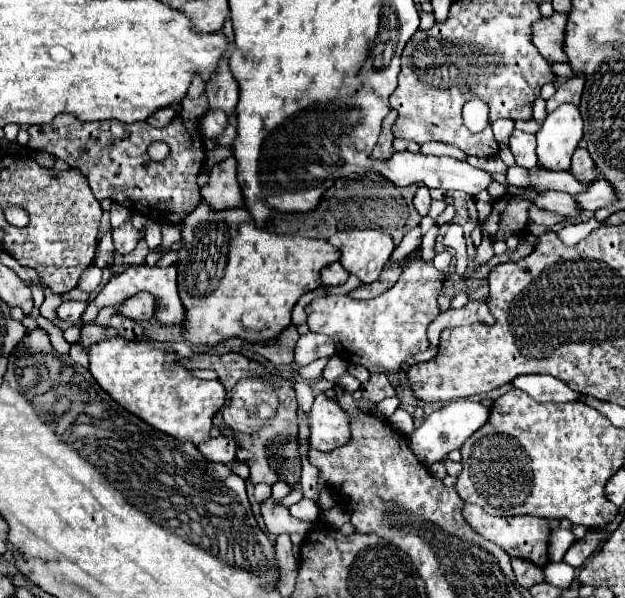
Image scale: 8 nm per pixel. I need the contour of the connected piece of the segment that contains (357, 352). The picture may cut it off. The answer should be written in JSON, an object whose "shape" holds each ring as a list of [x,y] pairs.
{"shape":[[[415,250],[415,258],[407,260],[399,280],[377,298],[371,298],[371,300],[353,300],[349,296],[319,296],[319,298],[315,298],[307,306],[307,316],[309,316],[307,326],[311,328],[311,332],[333,336],[335,338],[333,340],[335,354],[339,358],[347,360],[349,364],[365,366],[371,374],[399,372],[405,358],[429,348],[429,340],[427,340],[425,330],[427,330],[429,322],[439,314],[437,296],[441,292],[441,286],[443,286],[443,272],[439,272],[433,266],[433,262],[425,262],[421,258],[421,250]]]}

